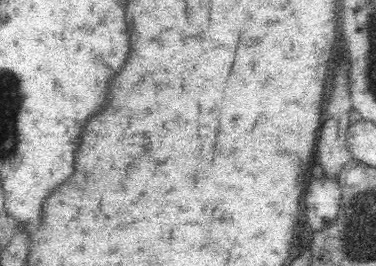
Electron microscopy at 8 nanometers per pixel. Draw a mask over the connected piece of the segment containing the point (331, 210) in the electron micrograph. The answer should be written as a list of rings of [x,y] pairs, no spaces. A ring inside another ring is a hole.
[[[328,177],[312,178],[304,193],[303,218],[314,232],[328,228],[339,213],[342,191],[339,181]]]

